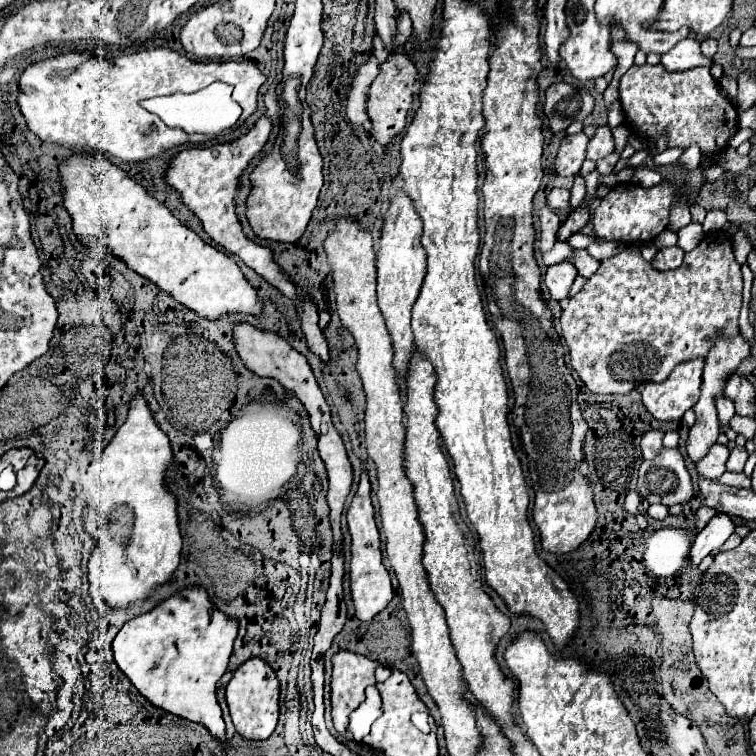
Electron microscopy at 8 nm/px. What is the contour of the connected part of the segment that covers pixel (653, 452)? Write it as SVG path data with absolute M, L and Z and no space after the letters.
M652 429L652 431L644 433L642 443L640 443L642 453L644 453L644 459L652 461L652 459L656 459L656 455L662 451L662 435L664 435L664 433L662 433L660 429Z

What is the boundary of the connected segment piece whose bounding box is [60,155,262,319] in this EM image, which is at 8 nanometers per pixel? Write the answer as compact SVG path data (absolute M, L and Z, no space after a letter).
M72 155L60 165L60 175L64 207L72 215L74 233L84 245L106 245L138 275L148 277L178 303L206 319L218 319L226 311L260 313L262 305L256 299L256 291L244 279L240 267L184 227L120 167L108 159Z

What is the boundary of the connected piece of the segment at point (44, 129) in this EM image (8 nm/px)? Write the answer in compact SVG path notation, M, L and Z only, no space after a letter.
M168 47L122 55L114 61L88 53L66 53L30 65L22 73L18 105L30 131L42 141L68 147L76 153L94 149L124 163L140 163L190 141L182 129L166 129L158 117L140 107L140 101L158 97L158 93L202 89L202 85L210 85L210 81L234 85L234 101L238 101L246 117L250 117L258 109L258 93L266 83L266 75L254 63L196 63Z

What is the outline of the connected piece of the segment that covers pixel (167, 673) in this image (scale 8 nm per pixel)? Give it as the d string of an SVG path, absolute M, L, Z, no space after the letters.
M188 585L160 601L152 611L124 623L112 643L114 661L152 705L202 723L212 735L224 739L216 683L226 671L236 633L238 619L222 613L210 601L206 587Z

